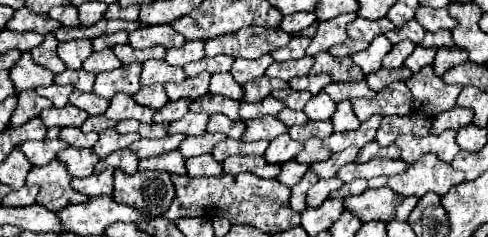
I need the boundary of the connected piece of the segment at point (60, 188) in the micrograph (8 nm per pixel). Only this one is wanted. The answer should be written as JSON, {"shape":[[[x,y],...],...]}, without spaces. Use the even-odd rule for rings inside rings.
{"shape":[[[52,160],[46,166],[32,166],[32,170],[26,176],[26,186],[38,184],[40,192],[36,202],[56,212],[68,204],[80,204],[88,200],[88,196],[76,192],[70,186],[70,178],[72,176],[68,174],[66,166],[60,160]]]}

